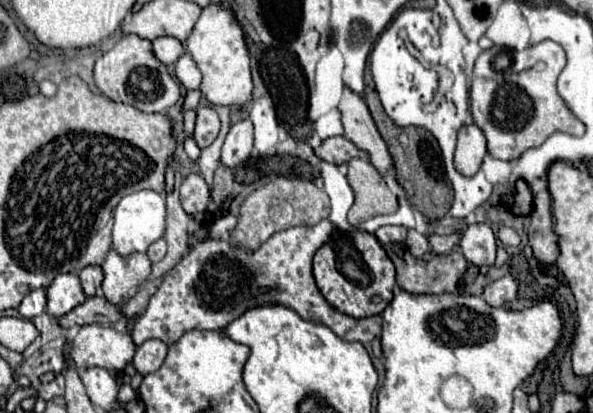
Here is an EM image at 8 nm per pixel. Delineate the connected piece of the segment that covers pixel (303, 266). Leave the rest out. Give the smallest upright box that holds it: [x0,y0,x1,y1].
[131,218,381,346]

